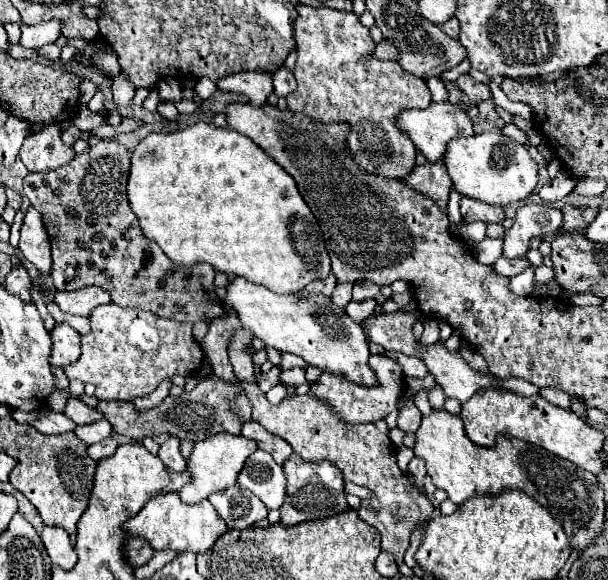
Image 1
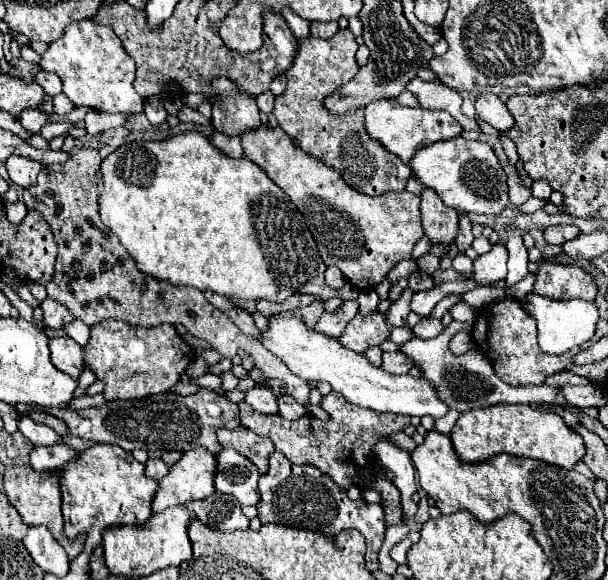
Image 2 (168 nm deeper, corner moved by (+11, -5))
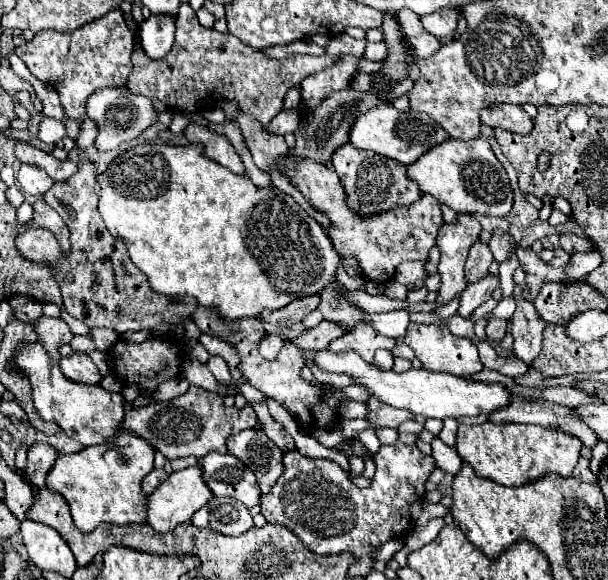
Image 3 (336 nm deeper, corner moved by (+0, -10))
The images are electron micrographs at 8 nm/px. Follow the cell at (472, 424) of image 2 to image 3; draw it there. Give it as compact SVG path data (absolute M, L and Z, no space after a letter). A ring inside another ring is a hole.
M492 424L460 426L456 434L456 450L462 462L470 464L478 476L490 478L504 486L520 486L544 478L546 474L570 476L578 458L582 442L566 432L534 424Z

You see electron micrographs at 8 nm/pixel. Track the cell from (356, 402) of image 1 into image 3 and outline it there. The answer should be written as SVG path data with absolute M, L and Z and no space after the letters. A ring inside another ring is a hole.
M376 350L376 354L374 354L374 364L376 364L378 368L388 370L388 368L392 368L392 362L394 362L394 358L392 358L392 354L390 354L388 350Z

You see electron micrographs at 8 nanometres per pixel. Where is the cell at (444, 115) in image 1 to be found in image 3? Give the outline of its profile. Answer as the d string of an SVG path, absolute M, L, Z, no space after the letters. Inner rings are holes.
M382 104L378 108L368 110L366 114L356 116L356 120L350 126L350 144L360 150L372 150L376 154L388 156L404 166L416 162L420 154L430 150L432 146L448 140L448 132L444 132L428 114L420 112L400 112L392 104Z

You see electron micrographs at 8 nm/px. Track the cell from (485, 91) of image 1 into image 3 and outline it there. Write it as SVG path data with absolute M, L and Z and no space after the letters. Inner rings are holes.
M500 104L500 106L484 108L480 112L480 122L492 128L502 128L518 134L528 134L534 128L532 118L524 112L522 106L516 104Z

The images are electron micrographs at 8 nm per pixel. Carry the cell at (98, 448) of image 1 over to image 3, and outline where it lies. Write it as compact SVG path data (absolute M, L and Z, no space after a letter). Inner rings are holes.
M38 442L34 446L28 448L28 464L24 468L24 476L26 480L36 486L42 488L44 486L44 478L48 474L48 470L52 468L52 462L58 458L58 452L44 442Z

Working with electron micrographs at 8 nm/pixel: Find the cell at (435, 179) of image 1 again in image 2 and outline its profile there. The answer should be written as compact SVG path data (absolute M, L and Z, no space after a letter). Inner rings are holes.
M423 187L421 191L421 219L425 235L433 239L433 243L449 245L457 237L457 211L447 207L441 197L429 189Z

